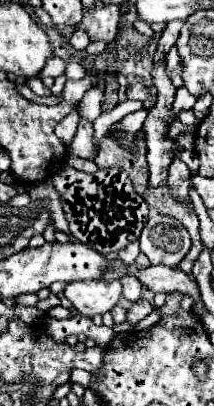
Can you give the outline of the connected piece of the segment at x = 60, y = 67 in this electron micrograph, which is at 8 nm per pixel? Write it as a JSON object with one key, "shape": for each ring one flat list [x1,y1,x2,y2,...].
{"shape":[[51,55,49,61,45,63,43,71,41,71,41,77,57,77,57,75,63,75,65,73,65,61,57,55]]}

